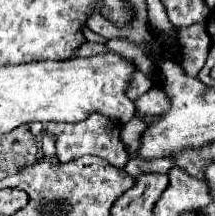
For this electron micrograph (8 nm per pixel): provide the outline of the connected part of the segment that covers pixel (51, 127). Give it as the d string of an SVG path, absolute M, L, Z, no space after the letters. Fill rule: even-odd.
M92 114L82 122L76 124L48 124L46 130L54 140L56 140L56 156L58 160L74 160L84 154L94 154L104 160L108 160L116 168L124 168L128 162L128 152L126 146L120 140L120 124L102 116L102 114Z

